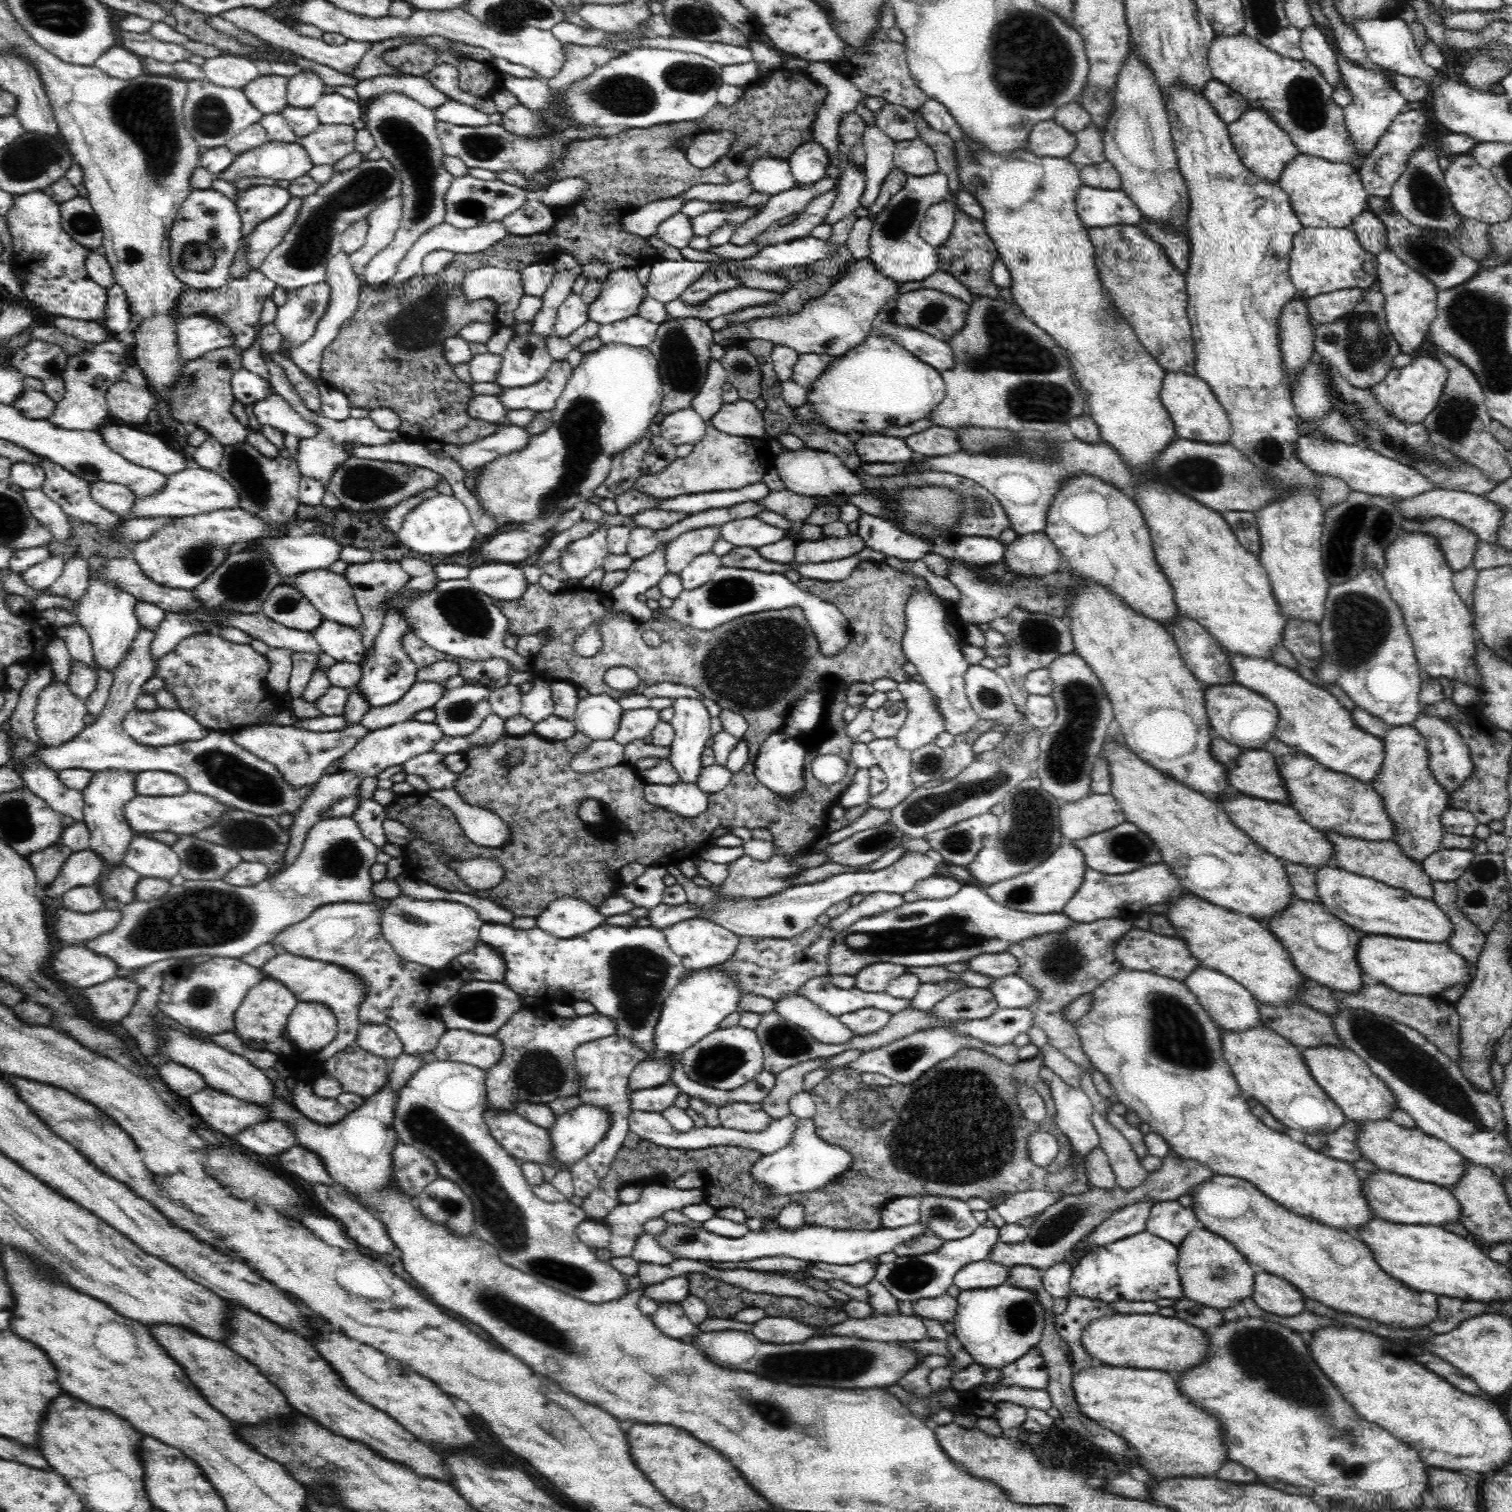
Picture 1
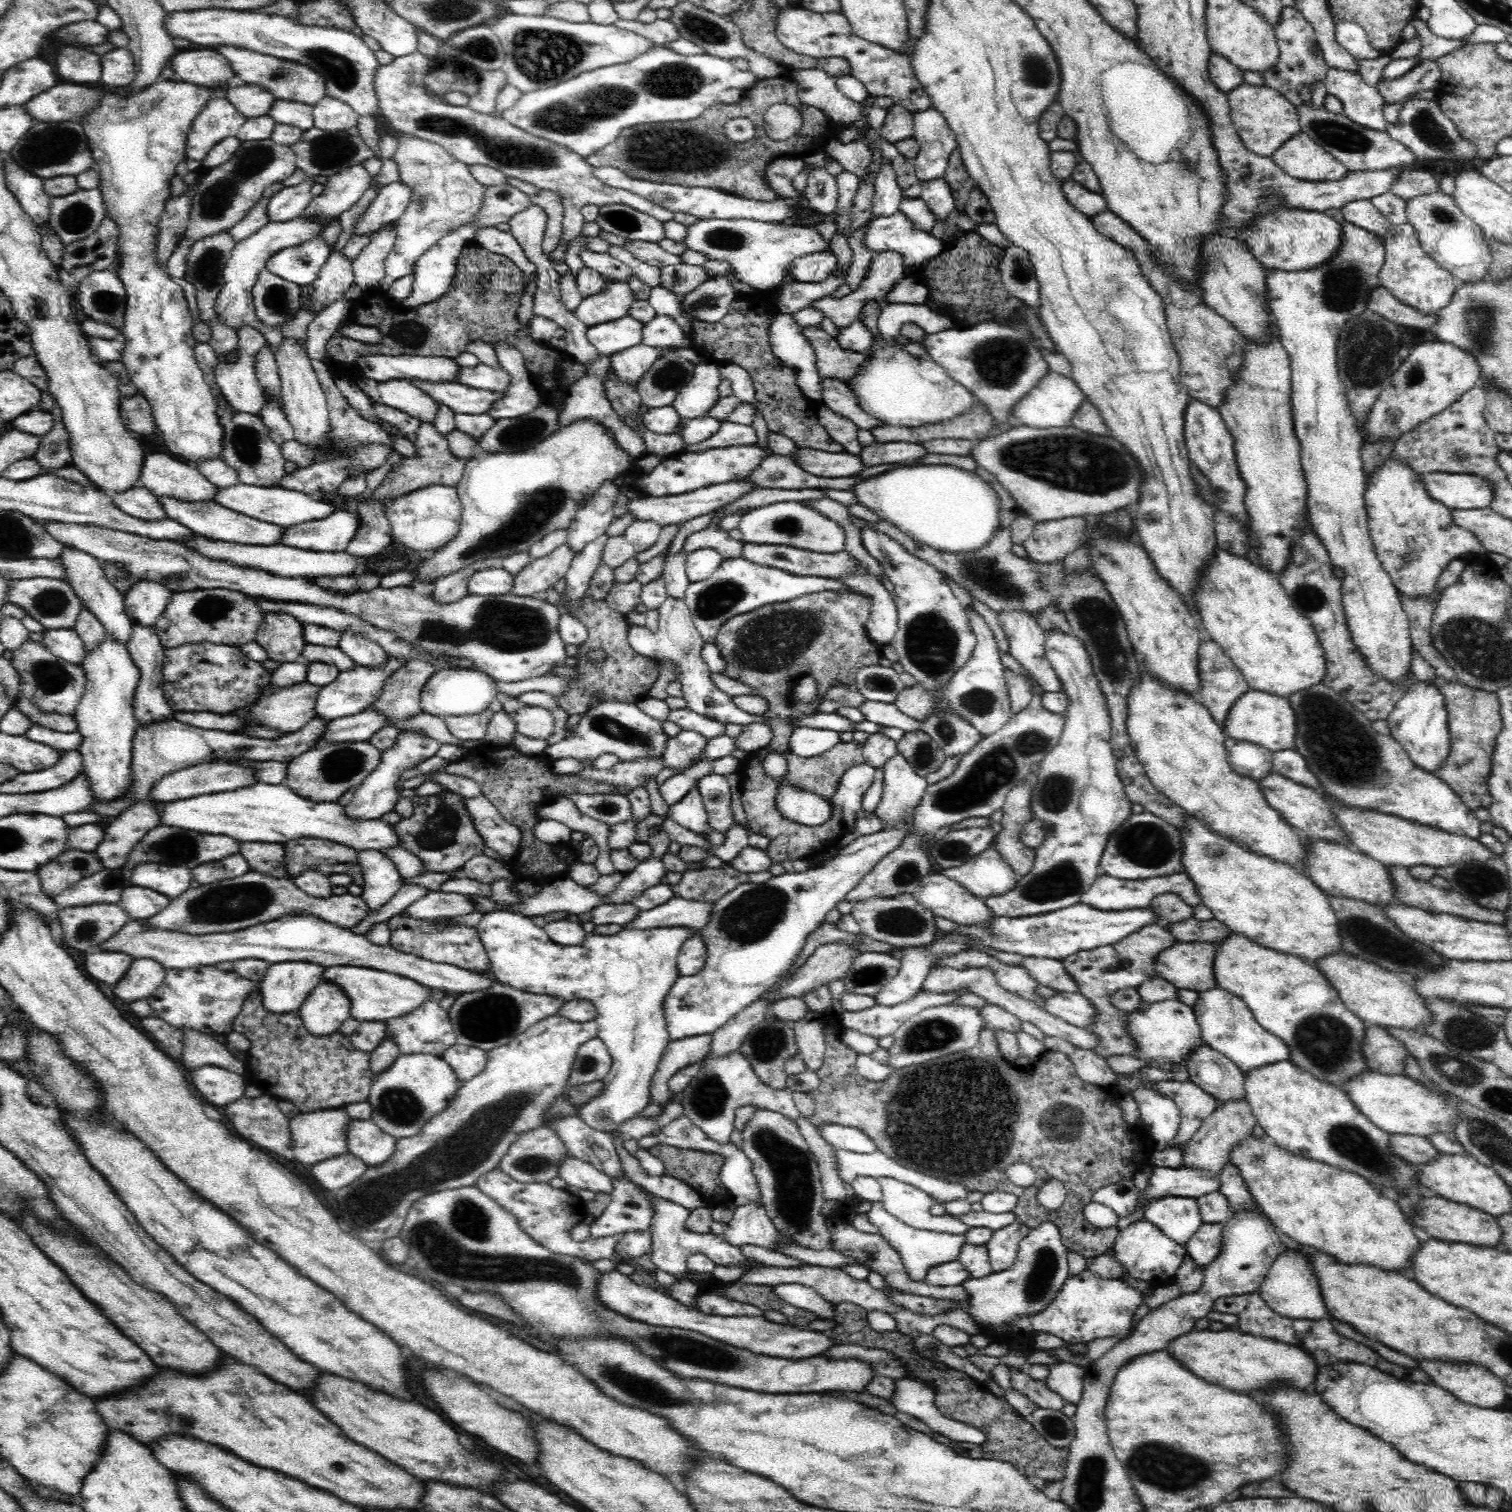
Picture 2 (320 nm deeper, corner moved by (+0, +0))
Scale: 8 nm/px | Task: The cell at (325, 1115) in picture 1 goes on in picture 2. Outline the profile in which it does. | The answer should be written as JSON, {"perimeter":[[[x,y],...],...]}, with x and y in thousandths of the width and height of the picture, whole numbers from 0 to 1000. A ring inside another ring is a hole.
{"perimeter":[[[245,739],[234,740],[231,743],[230,750],[231,762],[245,772],[254,770],[262,761],[263,753],[254,749]]]}

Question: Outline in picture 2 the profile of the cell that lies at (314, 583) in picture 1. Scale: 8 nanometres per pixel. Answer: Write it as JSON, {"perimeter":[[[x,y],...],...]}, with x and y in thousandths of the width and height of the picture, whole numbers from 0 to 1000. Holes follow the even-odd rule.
{"perimeter":[[[233,417],[226,419],[224,428],[239,441],[252,442],[256,437],[254,429],[250,425],[241,423],[239,420],[234,420]]]}

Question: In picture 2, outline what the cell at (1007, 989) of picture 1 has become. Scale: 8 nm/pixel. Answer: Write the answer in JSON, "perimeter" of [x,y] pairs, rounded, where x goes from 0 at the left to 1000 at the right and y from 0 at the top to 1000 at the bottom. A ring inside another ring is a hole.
{"perimeter":[[[699,656],[691,661],[690,665],[694,671],[710,679],[720,680],[724,677],[724,665],[714,657]]]}

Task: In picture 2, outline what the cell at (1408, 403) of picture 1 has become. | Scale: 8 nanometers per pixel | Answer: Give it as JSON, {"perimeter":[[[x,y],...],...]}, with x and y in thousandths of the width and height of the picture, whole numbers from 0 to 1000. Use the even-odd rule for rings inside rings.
{"perimeter":[[[942,226],[933,231],[933,235],[921,249],[918,257],[913,261],[901,283],[903,292],[913,290],[925,290],[936,284],[964,266],[974,256],[979,255],[980,245],[976,237],[970,232],[954,226]]]}

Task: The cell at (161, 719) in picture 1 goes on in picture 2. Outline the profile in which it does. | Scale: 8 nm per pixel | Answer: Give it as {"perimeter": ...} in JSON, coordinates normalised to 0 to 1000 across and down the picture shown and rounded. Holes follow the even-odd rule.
{"perimeter":[[[88,414],[87,421],[84,425],[83,428],[87,438],[93,444],[93,448],[91,448],[91,452],[90,452],[88,460],[88,469],[89,474],[91,476],[91,479],[97,481],[98,479],[101,479],[101,478],[106,478],[106,476],[114,475],[115,470],[112,468],[108,456],[108,435],[109,430],[106,427],[106,423],[104,423],[103,417],[101,415]]]}

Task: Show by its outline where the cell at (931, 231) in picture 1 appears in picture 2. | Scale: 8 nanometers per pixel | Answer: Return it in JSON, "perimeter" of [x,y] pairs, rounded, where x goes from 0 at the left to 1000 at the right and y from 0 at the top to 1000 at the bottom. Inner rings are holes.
{"perimeter":[[[618,118],[609,121],[608,130],[612,132],[613,137],[618,141],[620,146],[624,146],[627,140],[632,138],[628,122],[624,118]]]}

